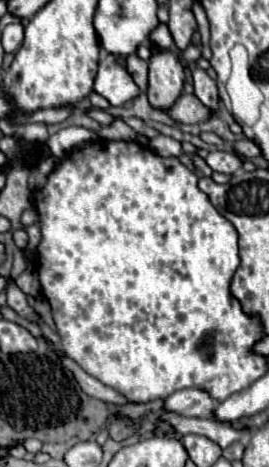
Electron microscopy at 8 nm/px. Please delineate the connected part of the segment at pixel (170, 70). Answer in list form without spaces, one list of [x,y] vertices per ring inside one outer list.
[[[154,51],[150,59],[148,101],[154,109],[168,111],[182,95],[184,73],[178,63],[178,53],[180,51]]]

